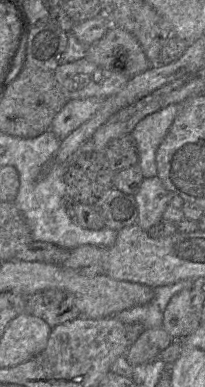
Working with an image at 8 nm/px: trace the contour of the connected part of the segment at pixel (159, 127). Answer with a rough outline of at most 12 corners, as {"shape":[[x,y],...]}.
{"shape":[[169,105],[131,135],[144,178],[157,176],[156,153],[180,111]]}

